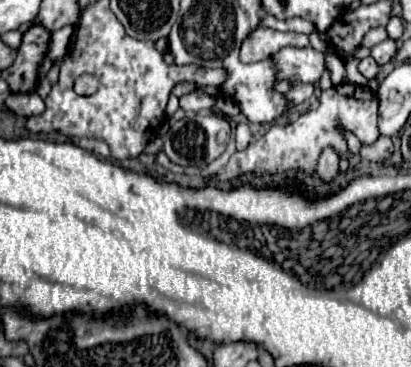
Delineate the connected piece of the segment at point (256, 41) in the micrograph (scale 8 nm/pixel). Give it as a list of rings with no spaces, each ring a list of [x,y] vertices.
[[[258,26],[248,34],[246,42],[242,42],[240,58],[242,62],[260,62],[276,54],[284,46],[298,46],[298,48],[308,46],[308,36],[296,32],[278,32],[272,28]]]

